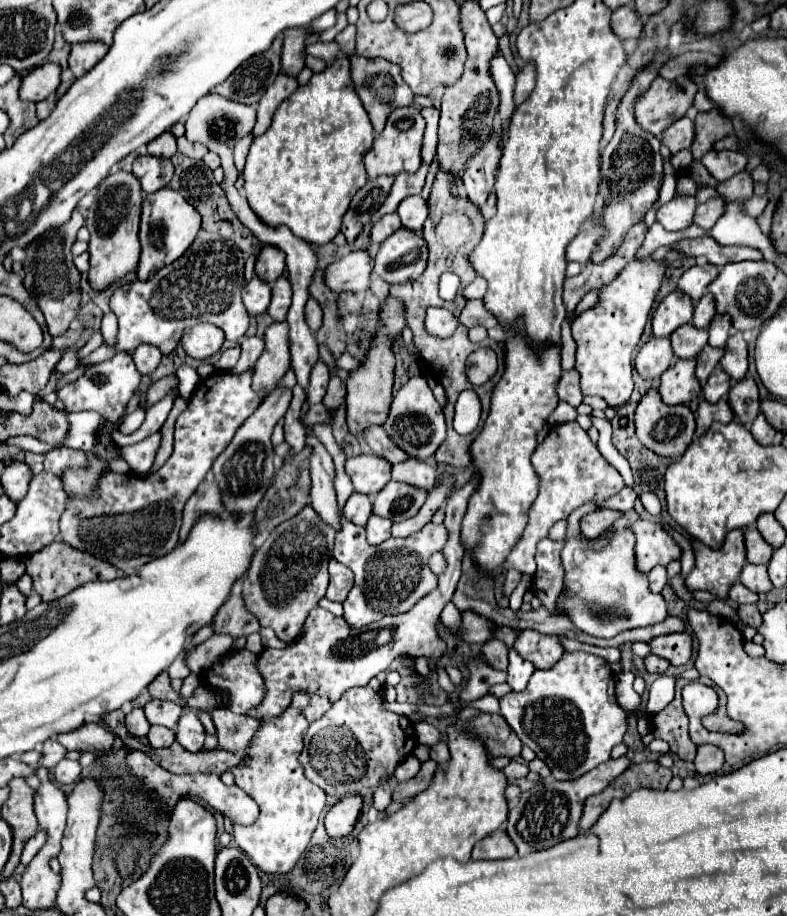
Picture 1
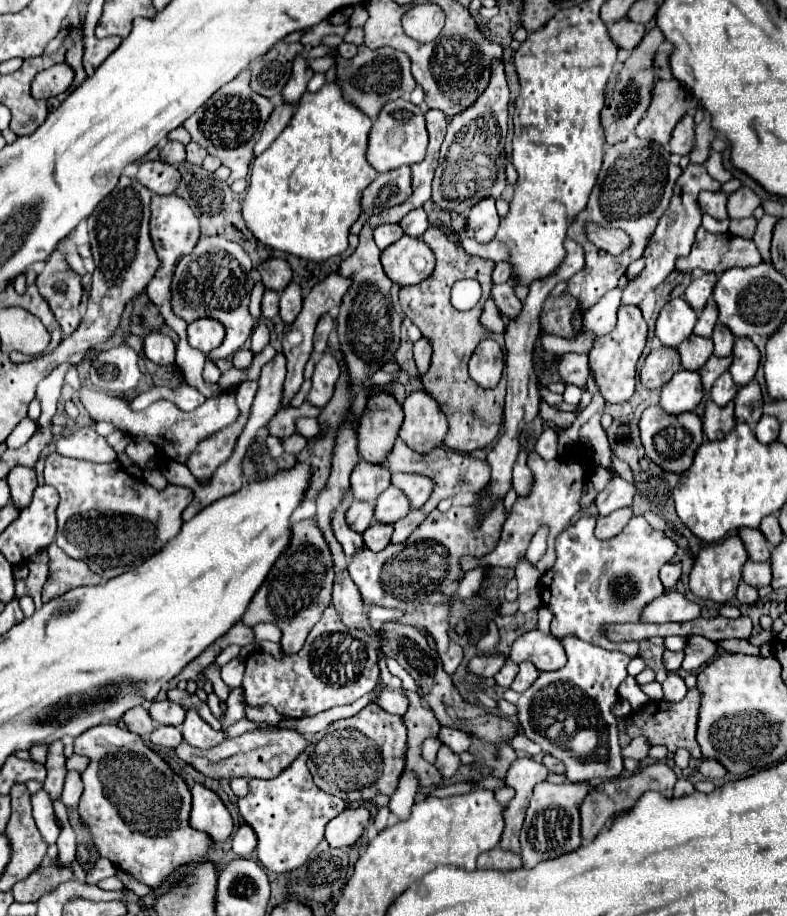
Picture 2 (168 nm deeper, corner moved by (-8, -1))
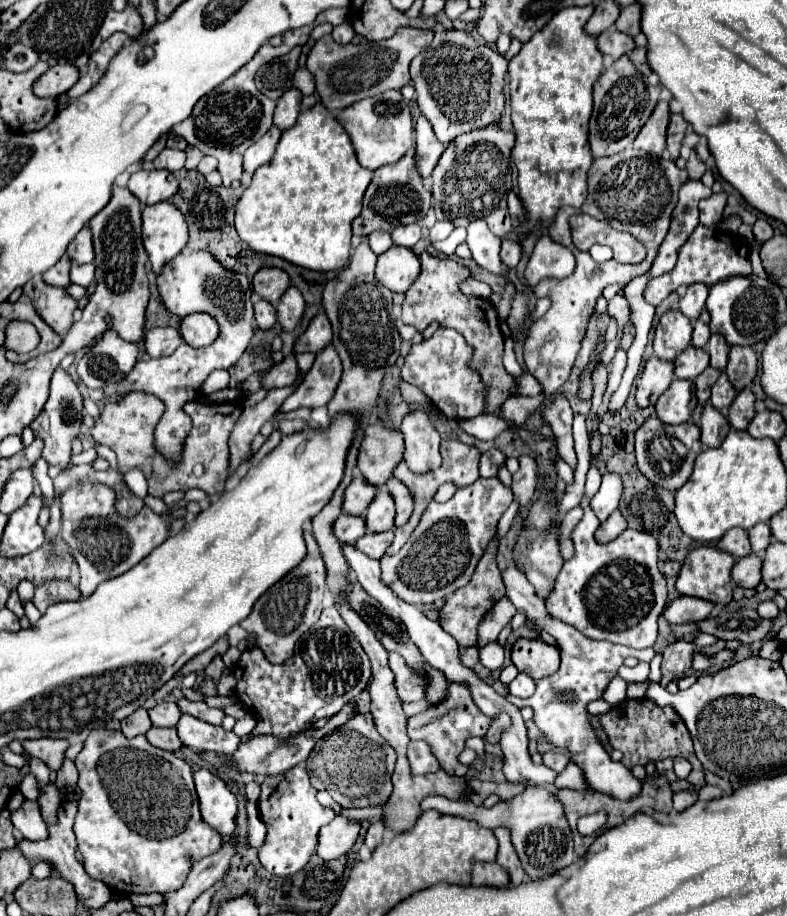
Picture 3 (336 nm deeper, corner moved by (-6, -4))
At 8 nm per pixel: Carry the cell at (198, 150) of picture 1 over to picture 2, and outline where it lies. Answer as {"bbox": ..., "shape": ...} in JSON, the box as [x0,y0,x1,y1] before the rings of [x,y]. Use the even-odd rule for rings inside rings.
{"bbox":[186,141,208,163],"shape":[[[190,141],[188,145],[186,145],[186,161],[190,161],[190,163],[202,163],[204,161],[204,157],[208,155],[208,151],[204,149],[204,147],[200,147],[200,145],[196,145],[194,141]]]}

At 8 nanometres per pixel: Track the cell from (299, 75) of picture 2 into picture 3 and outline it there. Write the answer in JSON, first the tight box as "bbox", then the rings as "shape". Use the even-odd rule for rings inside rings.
{"bbox":[274,90,302,130],"shape":[[[288,90],[280,100],[278,106],[274,110],[274,126],[278,126],[280,130],[288,130],[296,124],[296,118],[300,114],[300,106],[302,106],[302,94],[298,90]]]}

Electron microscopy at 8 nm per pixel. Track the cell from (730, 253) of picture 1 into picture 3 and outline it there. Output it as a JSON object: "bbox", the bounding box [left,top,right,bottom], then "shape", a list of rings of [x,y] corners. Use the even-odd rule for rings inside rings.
{"bbox":[644,224,752,306],"shape":[[[698,224],[694,228],[694,232],[690,234],[690,238],[686,240],[686,244],[678,250],[678,262],[676,262],[674,270],[650,280],[650,284],[646,284],[644,296],[650,304],[658,306],[666,296],[670,296],[680,286],[690,286],[696,282],[712,286],[718,280],[724,280],[730,276],[750,276],[750,272],[752,272],[750,252],[748,252],[748,246],[744,240],[740,240],[732,234],[720,232],[718,228],[706,228],[706,226]]]}

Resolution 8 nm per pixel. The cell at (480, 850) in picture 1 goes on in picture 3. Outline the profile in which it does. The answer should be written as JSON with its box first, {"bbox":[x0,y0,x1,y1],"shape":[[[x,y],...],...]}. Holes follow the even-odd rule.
{"bbox":[472,862,510,886],"shape":[[[478,862],[472,870],[472,886],[508,886],[510,876],[508,872],[498,866],[496,862]]]}

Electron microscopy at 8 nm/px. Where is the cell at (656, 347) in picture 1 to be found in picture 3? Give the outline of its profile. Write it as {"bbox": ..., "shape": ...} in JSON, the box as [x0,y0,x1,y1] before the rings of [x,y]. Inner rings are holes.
{"bbox":[636,356,674,408],"shape":[[[654,356],[648,358],[646,366],[644,366],[644,372],[640,376],[640,384],[636,388],[636,404],[640,408],[656,404],[658,396],[662,396],[662,392],[670,386],[672,374],[674,374],[674,364],[672,362],[658,360]]]}

